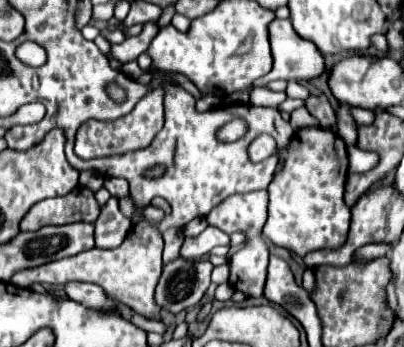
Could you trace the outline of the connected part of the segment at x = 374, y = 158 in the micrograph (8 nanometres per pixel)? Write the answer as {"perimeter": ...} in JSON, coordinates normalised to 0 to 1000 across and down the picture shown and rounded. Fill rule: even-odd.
{"perimeter":[[[879,403],[879,415],[859,421],[859,438],[864,438],[864,496],[903,501],[938,473],[938,450],[928,438],[908,438],[908,432],[884,427],[884,403]]]}

